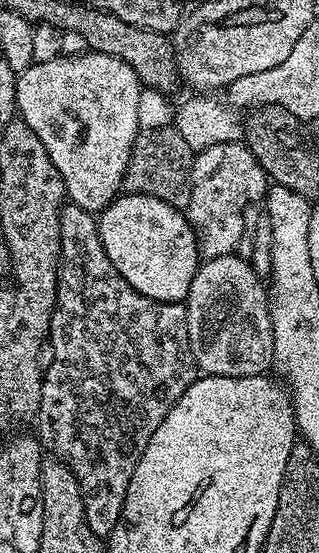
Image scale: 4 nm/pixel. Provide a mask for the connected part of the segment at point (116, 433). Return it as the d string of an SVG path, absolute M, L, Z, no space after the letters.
M70 201L65 202L60 209L60 264L56 267L56 307L52 311L50 321L50 347L52 343L52 360L47 360L46 370L42 375L42 401L40 411L36 415L34 424L38 432L38 438L45 448L52 450L51 454L72 470L78 485L84 494L84 508L86 509L86 521L90 529L101 537L111 535L112 530L118 525L122 517L122 509L126 501L126 489L130 485L130 477L134 477L134 469L146 453L146 445L150 445L150 437L154 437L154 429L162 425L166 413L186 393L186 389L198 378L196 362L192 360L190 349L190 337L188 336L188 308L183 302L163 303L154 301L142 293L138 293L127 281L125 281L118 269L106 257L106 249L102 249L100 240L100 225L97 216L91 211L82 209Z

